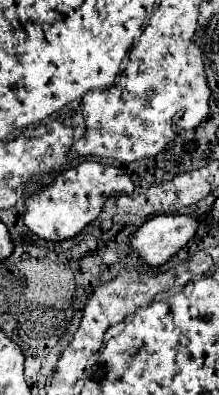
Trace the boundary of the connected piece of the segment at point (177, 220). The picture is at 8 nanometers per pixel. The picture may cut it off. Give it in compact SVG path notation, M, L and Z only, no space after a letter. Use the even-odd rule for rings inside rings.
M158 215L148 219L130 237L130 251L148 267L164 265L196 233L198 219L188 215Z

